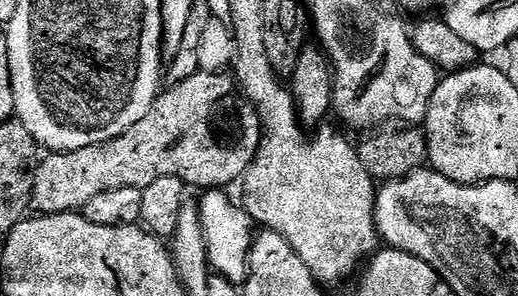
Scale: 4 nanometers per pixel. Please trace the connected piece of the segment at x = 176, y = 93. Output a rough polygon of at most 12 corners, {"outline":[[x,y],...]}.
{"outline":[[232,77],[161,90],[133,127],[35,164],[31,210],[102,189],[243,180],[260,118]]}

